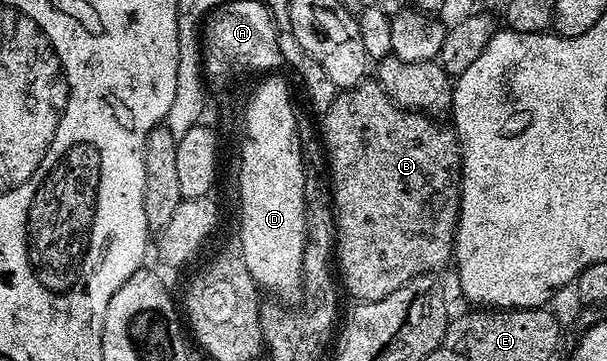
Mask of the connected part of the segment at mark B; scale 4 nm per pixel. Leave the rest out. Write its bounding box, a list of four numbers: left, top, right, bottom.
[322,79,462,302]

